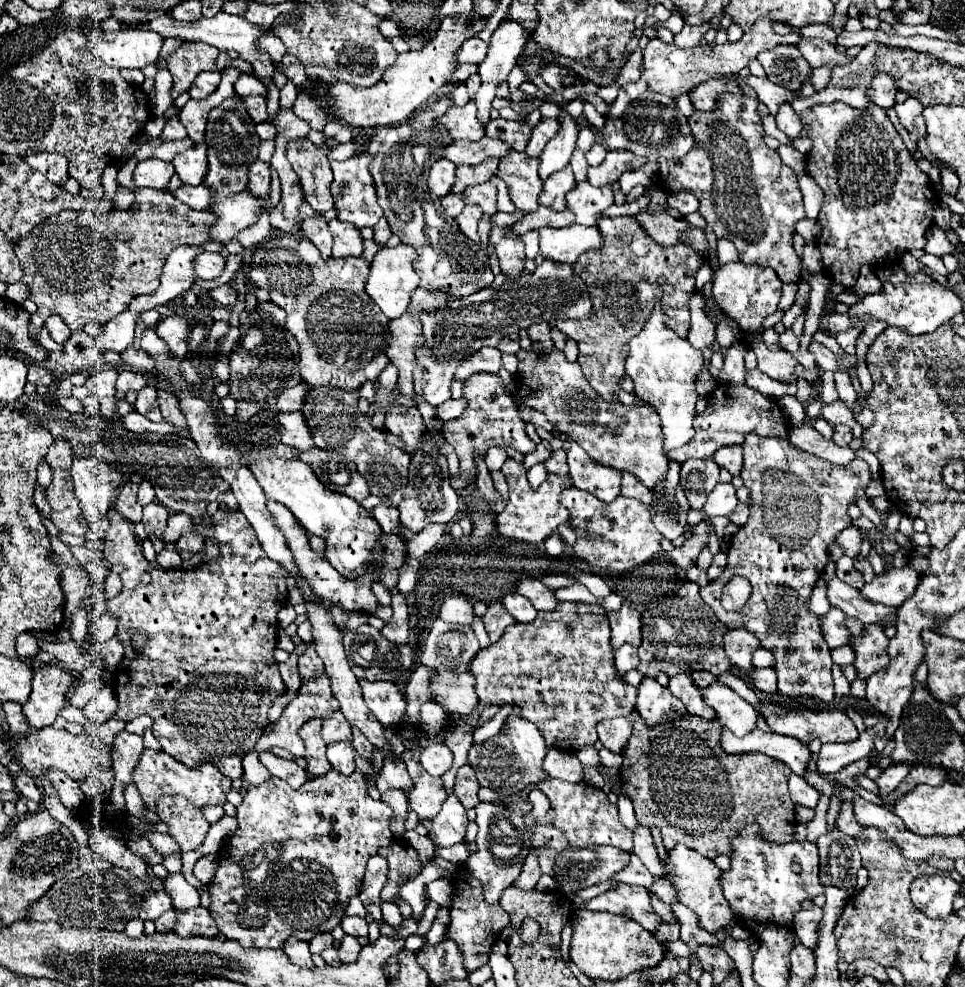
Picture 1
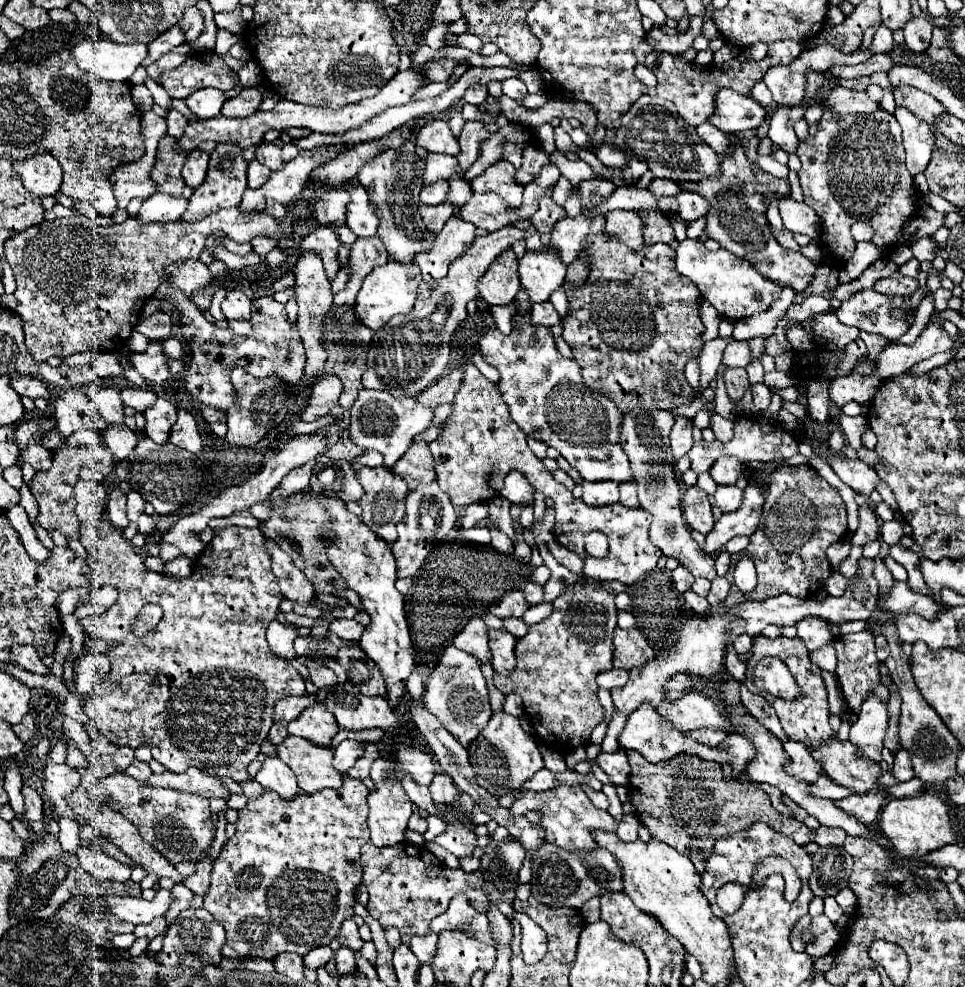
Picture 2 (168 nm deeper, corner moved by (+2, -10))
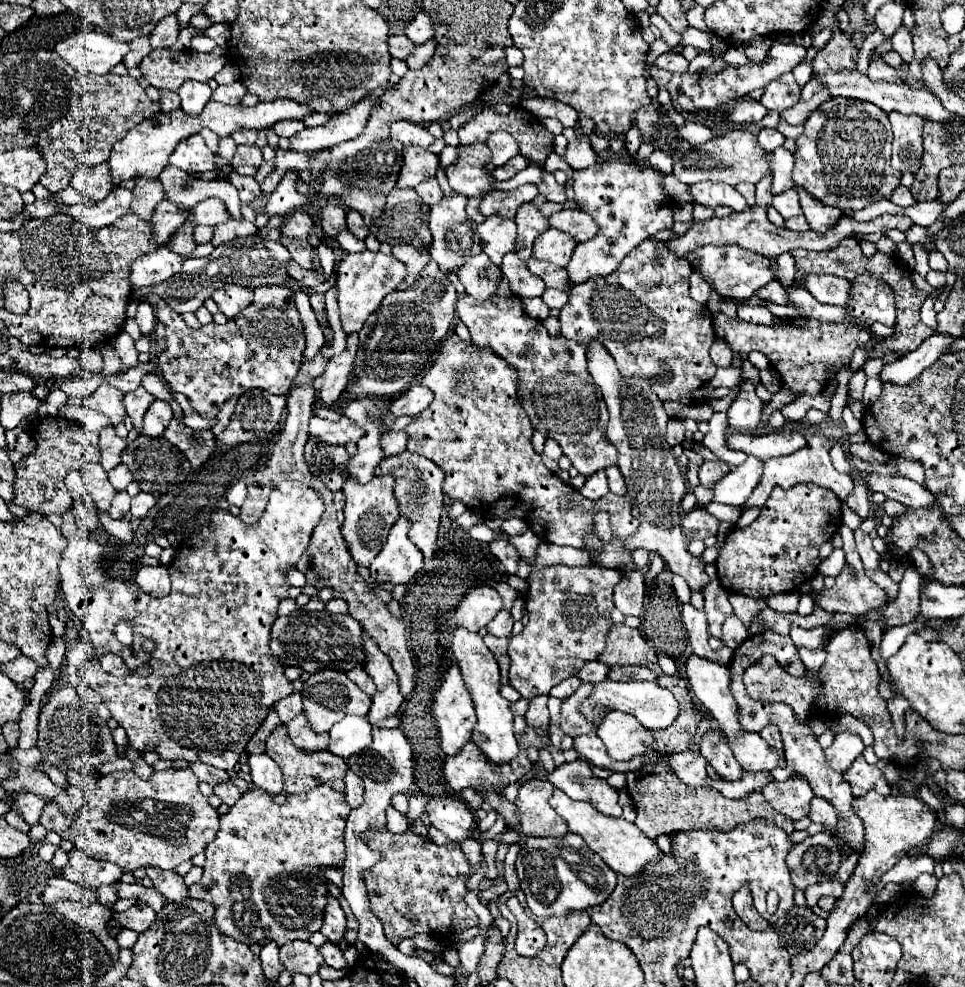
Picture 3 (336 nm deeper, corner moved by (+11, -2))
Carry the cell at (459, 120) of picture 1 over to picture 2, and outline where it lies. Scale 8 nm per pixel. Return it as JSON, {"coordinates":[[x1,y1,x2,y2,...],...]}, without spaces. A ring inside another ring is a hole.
{"coordinates":[[434,118,428,124,424,124,418,130,416,144,426,148,428,152,446,152,446,154,452,154,452,156,456,156,460,152,458,138,450,130,448,122,442,120,442,118]]}

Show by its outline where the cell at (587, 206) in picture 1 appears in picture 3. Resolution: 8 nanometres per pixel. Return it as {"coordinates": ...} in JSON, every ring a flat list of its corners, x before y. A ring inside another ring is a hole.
{"coordinates":[[549,228,535,240,533,256,537,260,547,260,547,262,553,262,553,264,565,268,573,256,573,248,575,248,575,242,569,240,569,236,565,236,565,232,557,232,557,230]]}

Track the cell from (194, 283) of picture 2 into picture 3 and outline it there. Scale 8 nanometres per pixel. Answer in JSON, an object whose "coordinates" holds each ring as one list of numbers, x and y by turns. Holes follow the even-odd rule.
{"coordinates":[[157,248,155,252,149,252,141,258,135,260,131,266,129,280,135,288,139,286,151,286,151,284,161,284,169,280,173,274,181,270,183,258,169,248]]}

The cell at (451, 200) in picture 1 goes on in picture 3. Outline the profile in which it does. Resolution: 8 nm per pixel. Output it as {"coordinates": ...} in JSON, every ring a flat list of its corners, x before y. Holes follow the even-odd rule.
{"coordinates":[[393,188,383,212,373,218,371,232,379,242,411,244,421,250,432,241,428,224,429,206,421,202,417,192]]}

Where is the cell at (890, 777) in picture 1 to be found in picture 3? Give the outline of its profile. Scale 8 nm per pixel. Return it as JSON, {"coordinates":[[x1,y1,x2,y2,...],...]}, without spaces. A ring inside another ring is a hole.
{"coordinates":[[815,796,809,804,809,818,811,822,819,822,827,830,831,830,833,824,837,822,837,812,833,812,833,806,829,806,829,802]]}

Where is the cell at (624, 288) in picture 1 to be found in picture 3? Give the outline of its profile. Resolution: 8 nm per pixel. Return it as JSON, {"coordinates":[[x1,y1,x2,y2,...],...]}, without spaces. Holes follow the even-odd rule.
{"coordinates":[[645,240,619,264,611,276,599,276,597,280,587,280,569,290,569,302,559,314,561,336,569,336,569,340,577,340,585,346,589,340,601,340,601,344,605,344,609,354,615,358,621,376,625,378,657,378,667,372,669,380,655,388,659,400,693,404,693,392,713,378,717,366,709,356,709,348,715,342,713,314,709,308,705,308,705,304,699,304,689,296,691,270,691,264,685,258,671,256,663,242],[655,258,661,258,663,264,655,266]]}

